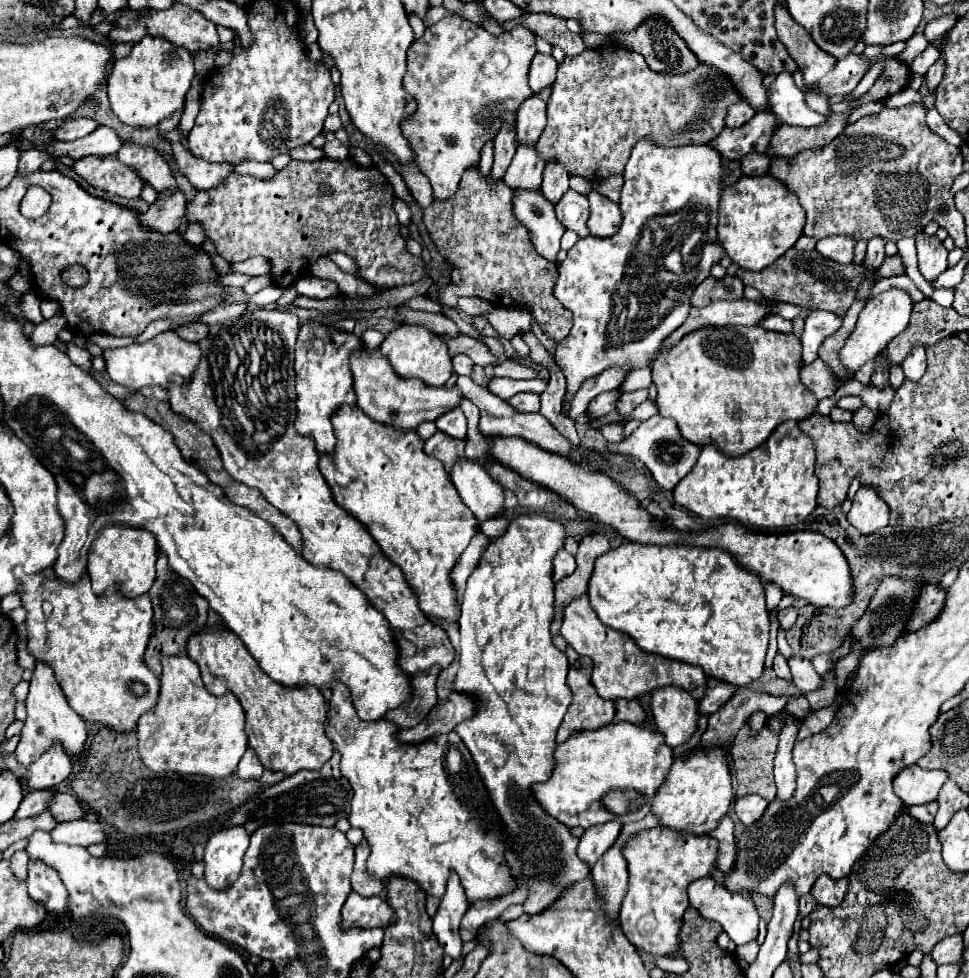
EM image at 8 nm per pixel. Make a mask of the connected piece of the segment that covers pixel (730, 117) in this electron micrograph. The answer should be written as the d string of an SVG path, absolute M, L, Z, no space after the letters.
M741 100L739 104L733 104L729 108L729 114L727 114L727 120L725 120L725 126L727 128L739 128L743 126L747 120L751 120L755 116L755 108L751 108L745 100Z

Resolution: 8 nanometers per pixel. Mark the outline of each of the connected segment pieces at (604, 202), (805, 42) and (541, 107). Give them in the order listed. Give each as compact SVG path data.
M591 190L587 194L589 198L589 232L597 238L605 238L611 236L619 230L621 224L621 210L615 202L611 202L609 198L605 198L603 194L599 194L597 190Z
M779 2L775 6L775 30L785 50L801 68L805 84L815 84L835 66L835 58L823 52L819 46L815 46L811 34L799 24L795 24L785 4Z
M531 96L523 102L519 116L517 116L517 144L531 144L535 146L535 140L539 140L543 128L545 128L545 108L547 104L539 100L537 96Z

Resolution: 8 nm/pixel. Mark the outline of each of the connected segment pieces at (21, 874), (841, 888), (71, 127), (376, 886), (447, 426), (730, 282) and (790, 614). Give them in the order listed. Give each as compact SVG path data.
M25 850L15 852L15 856L11 856L11 870L21 880L27 878L27 864L29 864L29 858L27 858L27 852Z
M827 874L819 876L811 888L811 894L813 898L817 900L817 904L823 904L823 906L837 906L843 902L843 896L845 896L845 890L847 890L847 884L849 880L847 878L841 878L841 880L833 880L829 878Z
M91 118L65 120L65 122L53 132L53 136L55 136L57 140L65 140L65 142L69 142L69 140L79 140L79 138L87 136L89 132L93 132L97 126L99 126L99 124L97 124L95 120L91 120Z
M363 838L355 848L355 870L351 876L351 888L361 896L381 896L383 884L379 884L379 880L375 880L367 872L367 856L369 856L369 848L367 848L367 840Z
M453 408L447 414L443 414L437 422L437 428L453 438L465 438L467 434L467 418L461 412L461 408Z
M707 276L693 292L691 296L691 306L703 308L711 302L717 300L733 300L733 298L743 298L743 282L733 276L725 278L713 278Z
M795 606L785 608L785 610L779 610L779 624L781 624L783 630L791 628L795 624L795 620L797 620L797 608Z

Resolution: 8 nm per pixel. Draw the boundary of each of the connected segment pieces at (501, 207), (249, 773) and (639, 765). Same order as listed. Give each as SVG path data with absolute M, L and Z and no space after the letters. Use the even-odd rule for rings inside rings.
M469 168L449 200L433 200L423 210L423 222L439 254L461 270L459 286L439 290L443 304L455 308L459 296L477 296L493 306L527 306L553 342L559 344L567 338L573 322L571 312L553 296L557 268L535 252L527 228L515 220L513 192L503 182L481 178L479 168Z
M247 748L247 752L243 754L239 766L237 766L237 774L239 778L247 780L247 778L259 778L263 774L263 764L259 760L259 756L255 756L253 748Z
M627 722L607 724L595 732L577 732L555 750L557 766L551 778L543 784L533 786L537 802L547 814L563 822L565 826L591 828L617 820L621 824L637 822L651 810L651 798L661 788L671 762L673 750L665 744L661 732L653 732ZM613 790L629 790L627 812L617 814L609 810L607 796Z

